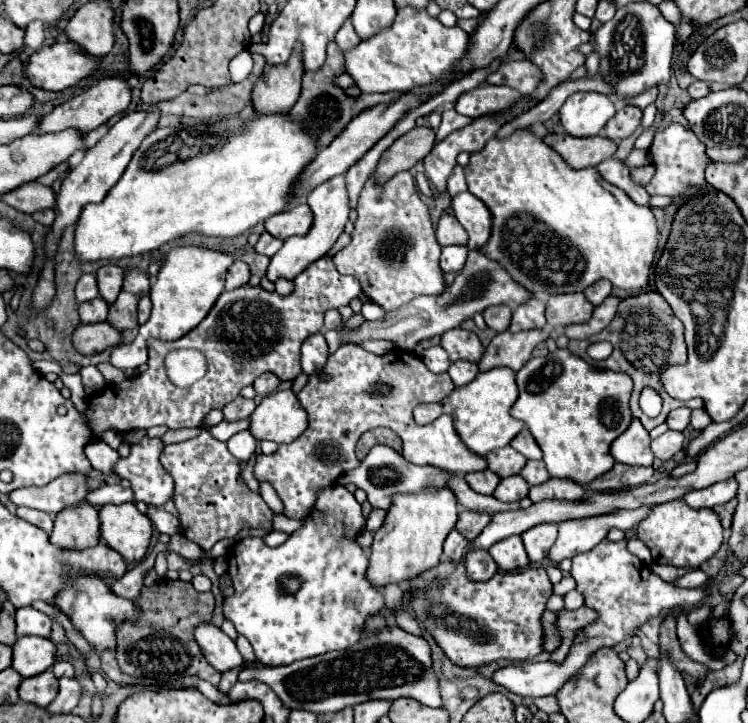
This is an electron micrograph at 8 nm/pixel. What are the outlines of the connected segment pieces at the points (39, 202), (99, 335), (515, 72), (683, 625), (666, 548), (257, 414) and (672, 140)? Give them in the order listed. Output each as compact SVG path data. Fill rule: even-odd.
M26 182L20 188L2 194L2 200L26 214L38 212L38 210L46 210L46 208L54 208L54 192L48 186L42 186L40 182Z
M100 322L100 324L80 324L74 334L72 334L72 344L74 348L84 354L84 356L92 356L92 354L100 354L110 346L116 346L122 342L122 334L118 330L114 330L108 322Z
M518 60L518 62L504 62L500 68L486 78L488 84L510 84L510 88L516 88L522 96L530 96L536 92L538 82L542 82L544 74L542 70L528 62L528 60Z
M680 612L677 618L677 636L680 640L680 646L682 650L696 662L704 664L711 670L721 670L725 667L720 660L711 660L711 655L704 652L704 646L702 646L702 638L698 636L698 630L692 628L686 620L686 612Z
M672 500L660 504L638 524L638 538L650 548L656 564L670 564L676 568L700 568L708 558L712 558L718 548L722 546L722 524L718 516L708 510L700 508L694 510L682 500Z
M284 388L262 398L250 416L248 430L258 442L272 440L276 444L288 444L296 440L306 426L306 412L300 406L294 390Z
M672 122L664 130L658 130L654 134L654 142L650 146L650 156L652 156L652 166L656 168L650 184L646 186L650 196L664 194L664 196L672 196L672 198L690 200L696 194L708 192L704 170L712 160L706 154L706 146L696 138L696 134L692 134L692 130L684 128L678 122Z

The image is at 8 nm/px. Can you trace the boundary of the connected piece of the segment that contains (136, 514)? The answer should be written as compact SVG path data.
M132 502L100 506L100 538L114 548L130 564L144 558L150 538L152 522Z

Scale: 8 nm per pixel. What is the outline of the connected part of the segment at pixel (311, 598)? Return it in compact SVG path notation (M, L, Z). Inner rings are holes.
M334 484L326 490L318 490L310 514L302 520L302 528L292 532L282 546L270 548L262 538L244 538L232 546L228 572L236 592L224 600L224 616L234 622L238 634L244 634L250 640L254 654L262 664L282 666L332 650L344 650L354 644L354 628L360 628L366 616L382 610L382 594L364 578L368 556L358 544L364 526L366 518L354 494L340 484ZM322 514L336 514L336 520L324 520Z

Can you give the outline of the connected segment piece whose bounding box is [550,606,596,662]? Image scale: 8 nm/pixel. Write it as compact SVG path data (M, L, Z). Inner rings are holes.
M582 606L578 610L566 610L566 608L562 608L558 612L558 618L556 618L556 632L560 636L560 646L550 654L550 660L552 662L562 662L564 656L568 654L570 646L572 646L576 630L588 626L594 620L596 620L596 612L588 610L586 606Z

